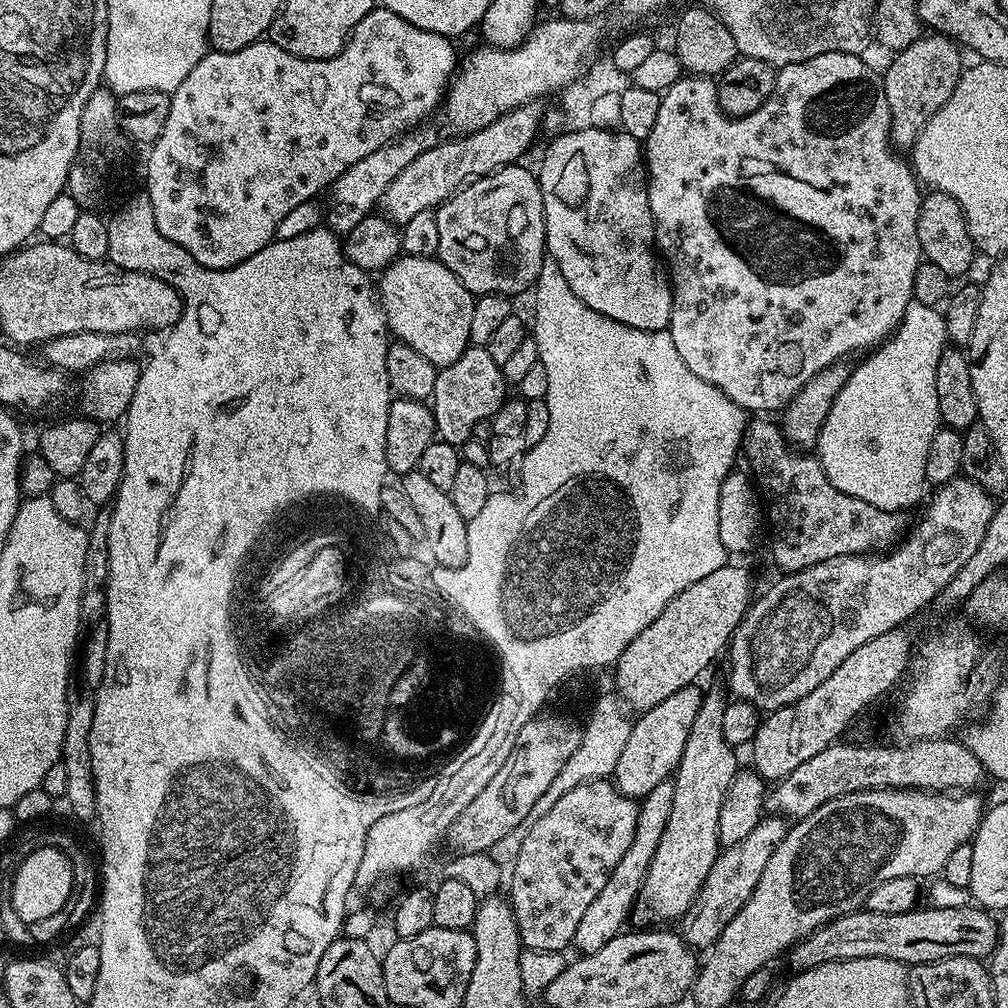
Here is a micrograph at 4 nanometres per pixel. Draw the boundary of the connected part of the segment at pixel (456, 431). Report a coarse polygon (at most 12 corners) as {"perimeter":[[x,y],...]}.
{"perimeter":[[470,346],[439,369],[436,435],[463,446],[506,399],[504,369]]}

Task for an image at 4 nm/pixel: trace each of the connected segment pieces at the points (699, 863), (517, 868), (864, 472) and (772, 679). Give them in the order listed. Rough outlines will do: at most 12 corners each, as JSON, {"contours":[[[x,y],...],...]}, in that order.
{"contours":[[[705,691],[672,780],[674,806],[632,909],[679,921],[722,851],[738,771],[728,703]],[[611,779],[528,824],[512,872],[520,943],[564,952],[634,842]],[[913,303],[818,441],[842,494],[921,503],[943,311]],[[957,478],[883,554],[789,572],[730,641],[733,697],[806,698],[974,558],[997,501]]]}

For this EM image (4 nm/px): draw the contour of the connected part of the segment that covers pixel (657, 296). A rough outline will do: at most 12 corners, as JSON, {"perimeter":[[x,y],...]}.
{"perimeter":[[561,131],[547,255],[590,310],[665,331],[641,141]]}

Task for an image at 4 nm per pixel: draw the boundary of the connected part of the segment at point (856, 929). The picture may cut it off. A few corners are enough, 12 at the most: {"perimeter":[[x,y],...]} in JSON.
{"perimeter":[[979,906],[861,910],[788,949],[797,973],[839,960],[911,966],[991,957]]}

